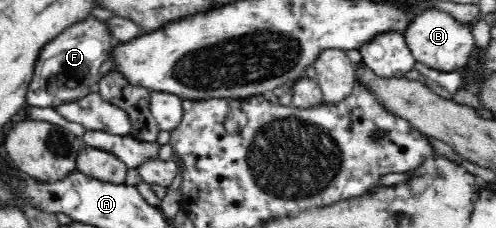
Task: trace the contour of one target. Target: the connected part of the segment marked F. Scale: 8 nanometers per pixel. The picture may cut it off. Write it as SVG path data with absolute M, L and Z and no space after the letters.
M87 17L68 25L39 50L26 93L26 103L33 107L54 108L96 91L99 69L115 44L104 22L97 18Z

